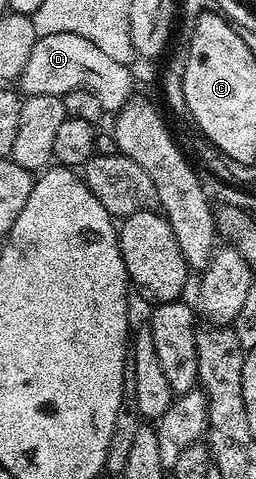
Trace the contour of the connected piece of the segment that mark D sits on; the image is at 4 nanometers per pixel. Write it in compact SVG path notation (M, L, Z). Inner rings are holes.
M56 32L52 36L38 37L16 86L26 96L61 96L73 90L87 90L100 100L103 111L117 112L135 93L134 78L130 73L131 67L116 64L116 60L112 60L108 52L96 48L92 40L84 40L84 36L76 36L72 32Z

